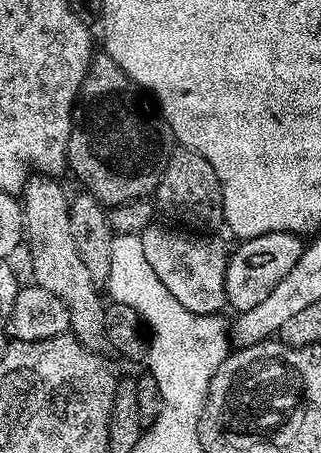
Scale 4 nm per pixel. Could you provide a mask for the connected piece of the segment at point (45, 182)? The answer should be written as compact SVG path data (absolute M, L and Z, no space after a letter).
M32 175L23 187L20 200L24 210L24 233L34 240L30 249L30 265L34 268L33 284L52 291L56 299L68 307L70 333L80 344L94 353L105 354L110 349L106 338L106 305L98 295L96 282L88 275L88 267L80 260L76 239L72 239L70 226L70 197L50 175Z

